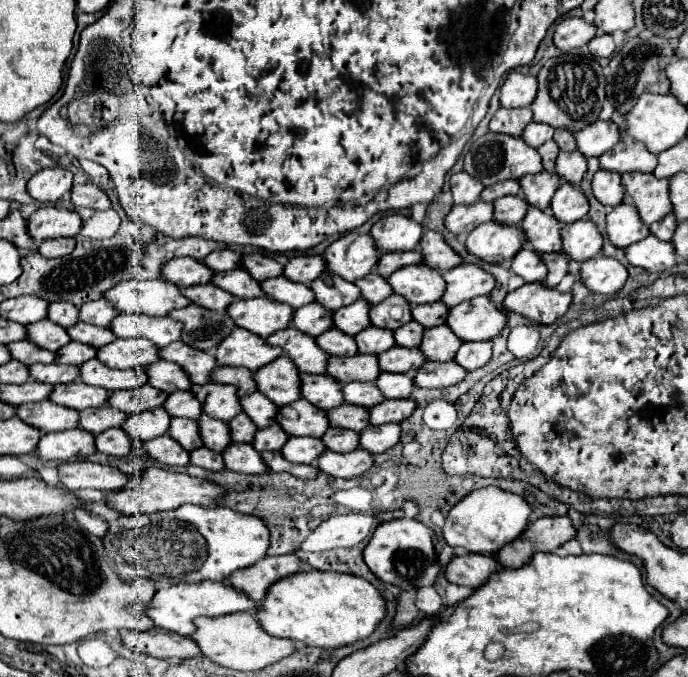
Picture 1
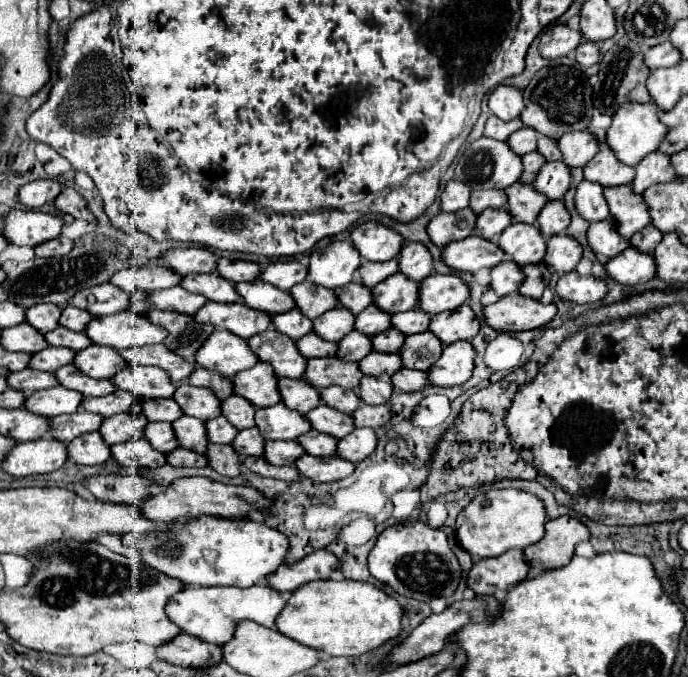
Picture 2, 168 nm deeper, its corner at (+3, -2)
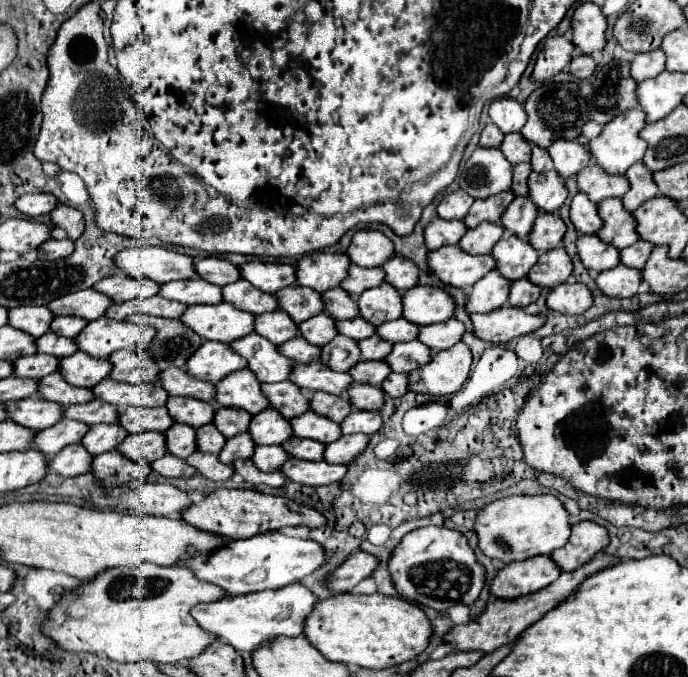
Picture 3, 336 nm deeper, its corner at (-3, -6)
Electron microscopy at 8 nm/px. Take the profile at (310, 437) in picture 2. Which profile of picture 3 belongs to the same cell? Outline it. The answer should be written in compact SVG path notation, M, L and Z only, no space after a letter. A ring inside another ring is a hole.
M293 436L291 440L283 442L281 446L287 448L287 452L289 452L291 456L295 456L295 458L313 460L313 462L315 462L315 460L323 460L323 448L325 448L325 444L321 444L321 442Z

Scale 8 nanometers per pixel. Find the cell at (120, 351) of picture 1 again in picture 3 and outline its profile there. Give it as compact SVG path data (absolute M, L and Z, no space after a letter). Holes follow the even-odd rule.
M75 352L73 356L67 356L61 360L59 372L73 386L93 388L95 384L99 384L99 380L109 378L111 362L87 356L85 352Z

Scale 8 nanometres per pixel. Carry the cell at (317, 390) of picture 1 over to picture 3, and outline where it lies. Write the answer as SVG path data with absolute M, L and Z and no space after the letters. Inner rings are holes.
M291 380L263 384L263 392L269 398L271 406L277 408L287 420L291 420L293 416L301 416L309 410L307 394L303 394L297 384L291 384Z

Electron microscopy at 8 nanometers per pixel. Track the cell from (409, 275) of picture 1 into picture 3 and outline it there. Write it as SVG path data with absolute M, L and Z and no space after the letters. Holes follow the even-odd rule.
M381 284L375 288L365 290L357 304L361 316L371 322L373 326L379 326L383 322L395 320L403 314L403 292L395 292L391 284Z

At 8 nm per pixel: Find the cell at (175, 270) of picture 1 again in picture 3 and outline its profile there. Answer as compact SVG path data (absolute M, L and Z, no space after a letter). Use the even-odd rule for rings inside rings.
M115 274L111 278L103 278L99 284L93 286L95 290L107 294L115 304L135 300L135 298L149 298L155 296L161 288L155 280L143 280L127 274Z

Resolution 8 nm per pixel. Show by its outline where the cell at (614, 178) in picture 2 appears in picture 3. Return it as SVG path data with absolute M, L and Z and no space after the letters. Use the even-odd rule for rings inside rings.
M589 164L583 172L577 174L579 190L585 192L593 202L601 202L603 198L617 196L621 198L627 192L627 178L625 176L607 176L599 164Z

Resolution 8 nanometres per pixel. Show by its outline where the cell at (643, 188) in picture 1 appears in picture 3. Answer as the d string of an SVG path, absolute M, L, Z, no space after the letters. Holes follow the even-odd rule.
M607 198L599 202L599 216L603 218L603 228L599 232L603 242L613 242L615 248L623 250L639 240L635 232L635 216L623 208L621 198Z

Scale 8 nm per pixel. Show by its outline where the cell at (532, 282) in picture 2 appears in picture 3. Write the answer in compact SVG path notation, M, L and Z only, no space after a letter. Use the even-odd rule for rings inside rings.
M515 280L511 284L511 294L509 294L509 304L517 308L525 308L531 302L535 302L541 296L541 288L537 284L531 284L531 280Z

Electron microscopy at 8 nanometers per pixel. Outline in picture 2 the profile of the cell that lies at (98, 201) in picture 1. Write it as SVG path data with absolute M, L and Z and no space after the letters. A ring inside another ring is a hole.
M63 188L63 192L55 200L55 206L57 206L57 210L71 214L77 220L95 222L95 216L87 210L87 202L73 188Z

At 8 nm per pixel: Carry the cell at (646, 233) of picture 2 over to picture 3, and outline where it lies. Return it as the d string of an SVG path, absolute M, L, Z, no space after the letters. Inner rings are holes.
M637 240L633 246L627 246L625 250L621 250L621 262L625 266L631 268L643 268L643 264L647 264L647 256L651 256L655 244L647 244L645 240Z

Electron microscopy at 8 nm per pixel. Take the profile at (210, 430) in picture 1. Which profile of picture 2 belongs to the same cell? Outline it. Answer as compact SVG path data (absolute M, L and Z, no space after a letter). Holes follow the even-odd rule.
M181 416L173 422L175 438L181 448L205 454L207 440L205 440L205 424L201 420L193 420L191 416Z

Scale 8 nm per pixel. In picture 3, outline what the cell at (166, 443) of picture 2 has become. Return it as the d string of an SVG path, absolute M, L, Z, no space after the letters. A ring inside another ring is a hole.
M161 432L129 434L117 448L123 456L139 462L153 462L167 454L167 442Z

